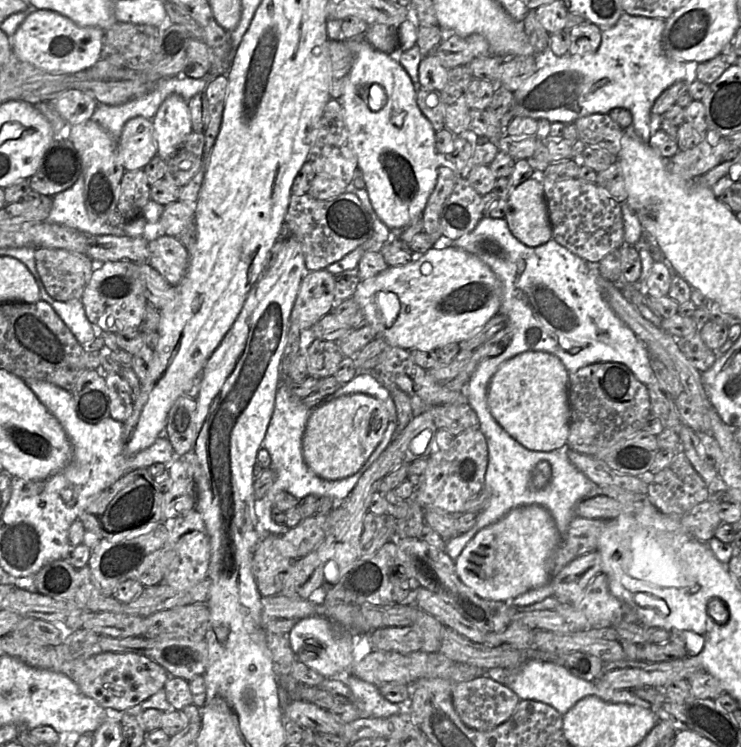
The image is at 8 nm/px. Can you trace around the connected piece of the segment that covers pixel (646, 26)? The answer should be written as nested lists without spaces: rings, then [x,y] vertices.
[[[623,12],[617,23],[602,29],[598,49],[586,55],[566,54],[545,61],[518,90],[514,92],[516,100],[515,115],[535,120],[545,119],[550,123],[572,124],[576,120],[591,114],[608,114],[614,108],[624,108],[631,112],[633,122],[631,132],[642,142],[649,143],[651,135],[651,109],[664,90],[676,82],[690,79],[690,65],[670,59],[662,47],[662,34],[666,20],[644,16],[632,16]]]

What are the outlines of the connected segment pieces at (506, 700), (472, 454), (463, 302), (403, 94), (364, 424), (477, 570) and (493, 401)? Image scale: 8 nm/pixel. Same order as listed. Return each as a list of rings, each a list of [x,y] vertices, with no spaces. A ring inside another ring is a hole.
[[[482,675],[471,681],[458,682],[452,690],[452,703],[463,723],[481,731],[491,730],[508,720],[520,701],[514,691],[488,675]]]
[[[470,428],[454,436],[446,451],[436,451],[427,458],[424,481],[414,497],[424,508],[437,508],[455,516],[462,514],[467,501],[475,497],[484,487],[488,466],[488,448],[479,428]]]
[[[452,244],[441,245],[441,248],[432,247],[427,252],[425,252],[420,258],[411,261],[404,266],[388,266],[388,268],[386,268],[376,276],[364,281],[360,281],[352,296],[352,298],[362,309],[364,319],[377,332],[377,337],[382,337],[390,346],[399,347],[408,351],[411,351],[413,349],[430,351],[441,348],[449,343],[464,343],[499,312],[502,297],[502,285],[497,276],[490,269],[490,267],[475,255],[472,255],[462,249],[459,249],[453,246]]]
[[[359,40],[359,51],[339,101],[372,206],[391,231],[400,231],[421,218],[444,156],[436,150],[436,132],[417,104],[413,81],[396,55],[380,52],[366,40]],[[372,84],[380,85],[386,93],[386,102],[377,110],[369,107],[365,97]]]
[[[364,394],[340,396],[313,408],[302,439],[306,465],[320,478],[340,480],[360,470],[383,438],[389,422],[388,412],[381,401]]]
[[[538,504],[521,506],[475,535],[454,561],[456,573],[459,579],[479,597],[510,602],[518,595],[541,587],[550,581],[548,563],[552,552],[559,544],[560,534],[551,513]]]
[[[527,351],[503,363],[490,380],[487,405],[500,426],[525,448],[550,452],[567,448],[570,424],[569,372],[548,352]]]

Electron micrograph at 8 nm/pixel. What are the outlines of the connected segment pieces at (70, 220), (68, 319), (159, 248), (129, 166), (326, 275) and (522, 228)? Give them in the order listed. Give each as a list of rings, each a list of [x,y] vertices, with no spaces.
[[[81,164],[81,176],[73,186],[52,196],[52,207],[46,220],[89,235],[123,235],[122,228],[95,221],[89,216],[84,203],[84,187]]]
[[[39,288],[39,293],[40,293],[40,300],[48,303],[52,309],[55,311],[55,313],[60,317],[60,319],[65,323],[65,325],[70,329],[70,331],[73,333],[73,335],[75,336],[76,340],[80,343],[80,344],[84,344],[86,342],[90,342],[92,341],[95,337],[99,337],[98,334],[98,330],[101,330],[95,326],[93,326],[89,320],[86,317],[86,313],[83,307],[83,304],[81,303],[80,299],[73,299],[73,300],[69,300],[69,301],[56,301],[56,303],[50,303],[48,301],[46,301],[45,296],[42,295],[40,288]]]
[[[156,233],[148,242],[148,263],[171,285],[177,286],[185,277],[189,252],[177,237]]]
[[[138,116],[125,123],[119,154],[126,171],[143,169],[157,155],[152,119]]]
[[[326,269],[303,277],[290,316],[300,330],[310,328],[333,309],[335,275]]]
[[[529,179],[513,188],[508,197],[505,220],[522,244],[538,247],[552,239],[552,227],[542,183]]]

